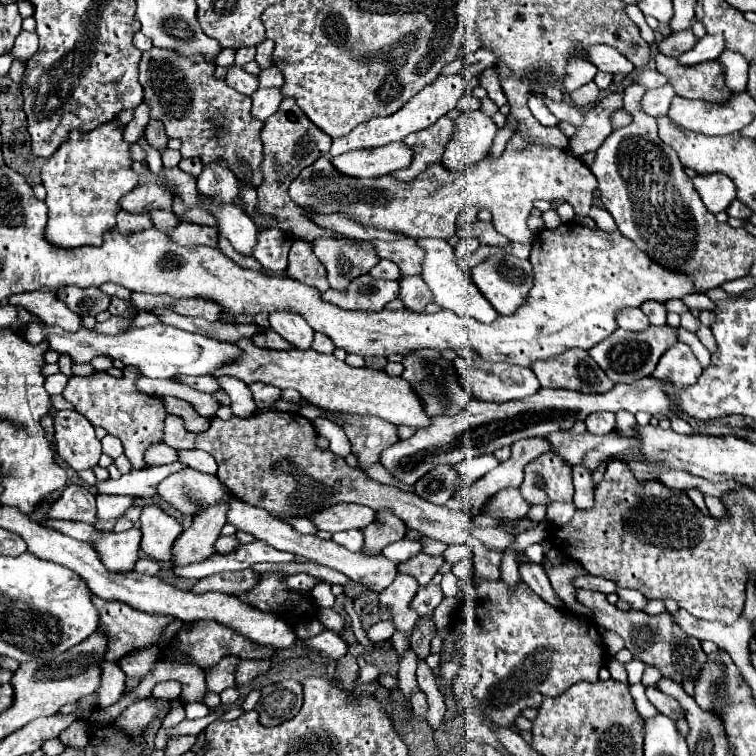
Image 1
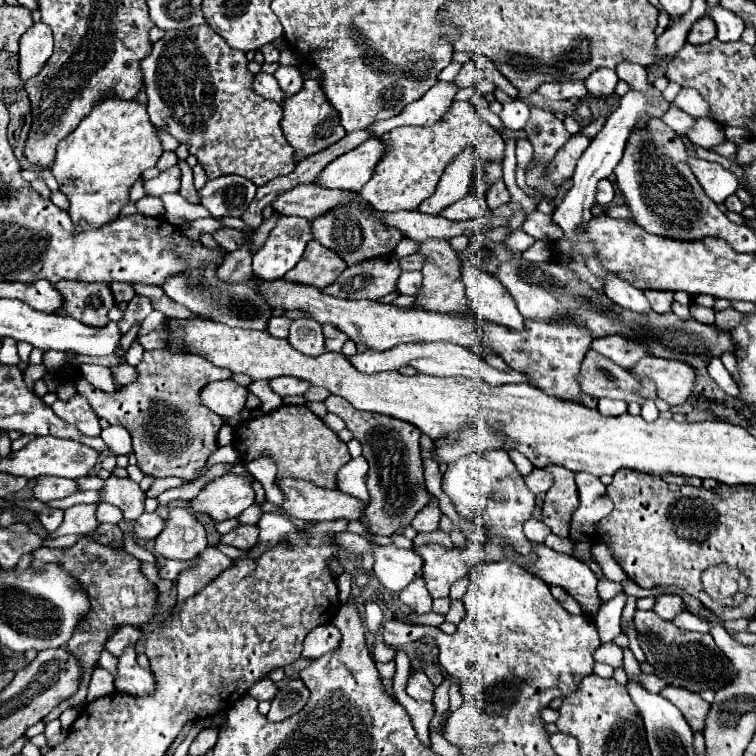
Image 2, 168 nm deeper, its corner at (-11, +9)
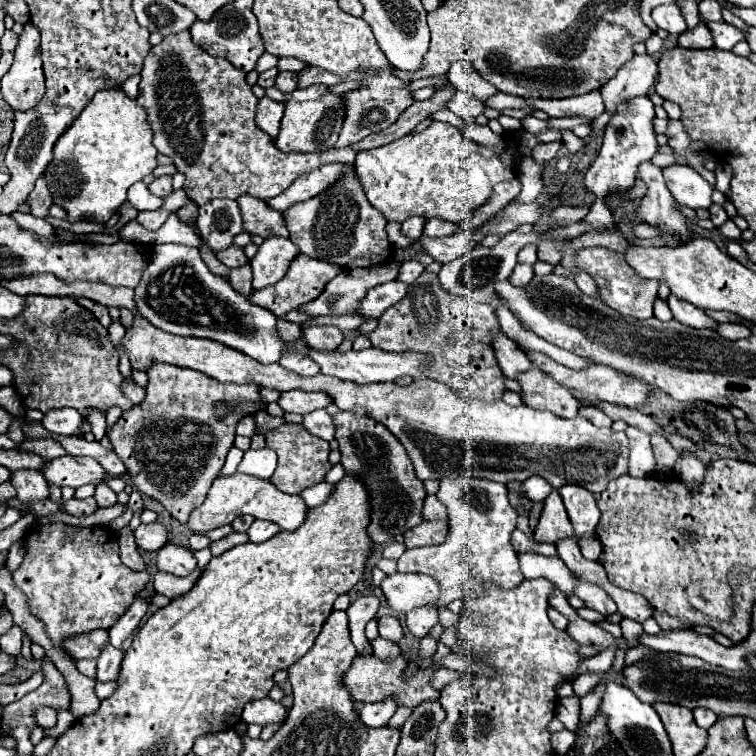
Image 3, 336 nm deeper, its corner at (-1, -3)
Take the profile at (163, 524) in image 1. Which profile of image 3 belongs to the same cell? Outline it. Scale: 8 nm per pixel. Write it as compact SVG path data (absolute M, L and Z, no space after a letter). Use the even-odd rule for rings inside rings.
M168 542L158 550L156 566L158 570L174 574L174 576L188 576L188 572L196 568L196 558L190 552L190 548Z

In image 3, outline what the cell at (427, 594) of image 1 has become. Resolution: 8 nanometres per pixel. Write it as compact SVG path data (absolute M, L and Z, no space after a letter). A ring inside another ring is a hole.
M446 478L440 482L438 500L448 508L448 538L440 546L406 550L397 561L398 572L420 572L440 584L438 604L474 596L476 586L494 582L502 588L516 588L524 580L518 554L510 546L510 534L516 530L516 510L508 504L506 486L480 478Z

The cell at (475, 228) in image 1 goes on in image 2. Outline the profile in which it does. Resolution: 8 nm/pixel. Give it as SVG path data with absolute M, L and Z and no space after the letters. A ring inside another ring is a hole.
M468 194L464 198L460 198L458 202L454 202L452 206L444 208L440 214L448 220L468 220L468 218L478 218L478 216L486 216L490 212L486 198L478 196L478 194Z

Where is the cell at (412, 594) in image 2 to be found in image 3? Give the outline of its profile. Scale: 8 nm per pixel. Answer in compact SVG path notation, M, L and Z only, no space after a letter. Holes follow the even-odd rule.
M430 604L418 606L410 612L406 612L406 626L418 638L424 638L436 622L438 622L438 614L436 614L436 608L432 608Z

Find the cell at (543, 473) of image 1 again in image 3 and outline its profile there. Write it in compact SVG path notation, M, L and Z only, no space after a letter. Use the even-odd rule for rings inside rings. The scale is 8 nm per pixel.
M552 490L550 496L544 500L544 508L534 530L534 540L556 544L558 538L570 536L570 532L572 532L572 524L568 520L564 502L558 490Z

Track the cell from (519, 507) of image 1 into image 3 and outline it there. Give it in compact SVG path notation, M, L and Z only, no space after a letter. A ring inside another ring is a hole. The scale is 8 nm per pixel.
M532 476L530 480L526 480L526 482L522 482L522 486L524 486L524 492L526 492L526 496L528 496L528 500L532 500L532 502L544 502L544 498L550 494L550 484L546 484L546 480L542 480L542 478L538 478L538 476Z

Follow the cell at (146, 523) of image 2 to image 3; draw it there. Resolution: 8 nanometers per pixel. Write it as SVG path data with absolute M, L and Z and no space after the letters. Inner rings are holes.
M154 522L154 524L140 524L136 530L134 530L134 536L136 536L136 544L138 548L142 550L158 550L162 548L162 544L168 542L168 532L162 524Z

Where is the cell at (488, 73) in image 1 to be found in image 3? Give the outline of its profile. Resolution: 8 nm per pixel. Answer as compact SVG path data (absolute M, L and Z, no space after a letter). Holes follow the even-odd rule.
M454 62L454 64L450 64L448 80L458 90L466 90L466 92L474 94L480 100L488 100L498 92L492 84L488 84L486 80L482 80L482 76L478 76L478 72L474 70L474 66L470 62Z

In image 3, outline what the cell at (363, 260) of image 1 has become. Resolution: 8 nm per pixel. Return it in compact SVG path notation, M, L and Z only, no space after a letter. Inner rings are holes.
M356 174L340 178L320 196L314 196L302 204L294 204L294 208L288 208L284 212L284 218L290 230L290 240L294 240L300 252L310 258L324 260L344 270L350 270L360 266L368 268L374 264L382 264L390 256L386 220L378 210L370 208Z

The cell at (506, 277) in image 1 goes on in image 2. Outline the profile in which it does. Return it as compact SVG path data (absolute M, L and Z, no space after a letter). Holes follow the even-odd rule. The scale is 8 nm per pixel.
M520 254L512 262L504 262L496 278L508 288L510 296L516 300L518 310L524 318L532 320L556 320L560 312L572 312L584 328L592 332L592 338L602 336L630 336L628 340L636 340L648 348L650 356L658 358L674 358L684 360L686 364L692 364L692 368L700 370L710 364L712 358L720 358L724 352L736 352L736 344L732 344L732 332L724 332L722 328L716 328L714 324L702 324L696 318L680 320L674 312L656 314L652 310L648 312L632 312L626 308L620 308L618 304L612 304L604 292L594 292L594 288L588 288L582 280L576 280L564 264L556 262L528 262Z

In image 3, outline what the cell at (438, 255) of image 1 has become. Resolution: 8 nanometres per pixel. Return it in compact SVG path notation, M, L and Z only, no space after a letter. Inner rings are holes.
M494 332L492 348L494 348L494 354L496 354L500 370L508 378L516 378L518 372L524 372L532 364L526 358L526 354L522 352L522 348L514 340L510 340L504 332Z

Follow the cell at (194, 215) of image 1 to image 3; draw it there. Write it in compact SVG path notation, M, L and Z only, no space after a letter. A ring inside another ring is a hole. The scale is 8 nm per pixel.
M160 176L156 178L148 190L154 194L154 196L160 196L160 198L166 198L168 194L172 194L172 176Z

